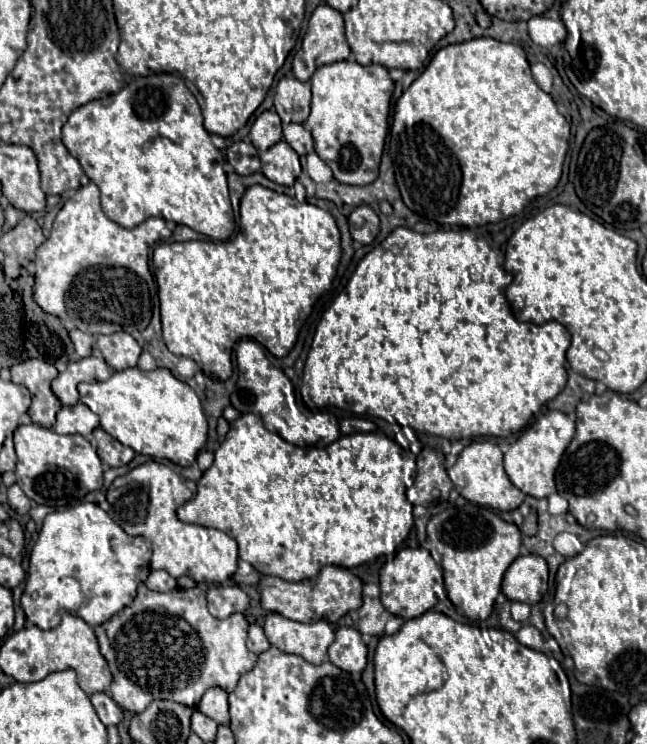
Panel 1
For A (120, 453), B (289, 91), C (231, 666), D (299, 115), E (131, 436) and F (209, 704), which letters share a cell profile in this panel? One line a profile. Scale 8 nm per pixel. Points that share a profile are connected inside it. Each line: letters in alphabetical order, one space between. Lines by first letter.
A
B D
C
E
F

